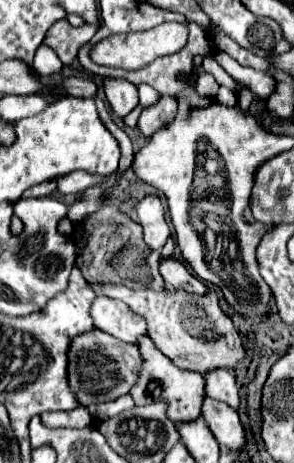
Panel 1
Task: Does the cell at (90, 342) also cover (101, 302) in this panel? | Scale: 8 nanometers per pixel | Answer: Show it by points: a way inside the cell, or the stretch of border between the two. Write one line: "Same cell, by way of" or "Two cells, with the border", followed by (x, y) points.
Two cells, with the border (97, 329), (101, 331), (106, 331), (107, 333), (110, 333), (111, 335), (118, 337), (121, 341), (126, 341), (128, 344), (138, 346)

